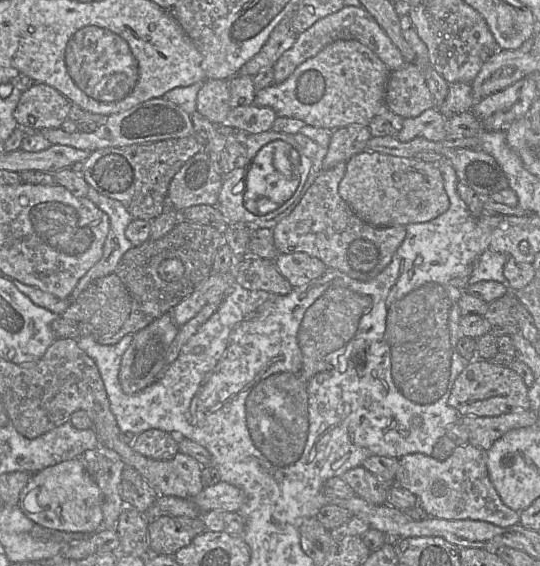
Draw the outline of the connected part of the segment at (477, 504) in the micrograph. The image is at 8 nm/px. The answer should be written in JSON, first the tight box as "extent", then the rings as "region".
{"extent":[391,443,520,527],"region":[[[470,443],[462,446],[457,446],[454,449],[453,453],[447,459],[443,461],[439,461],[433,458],[432,456],[424,455],[422,453],[412,453],[399,458],[399,463],[400,463],[400,469],[396,475],[396,482],[391,485],[398,485],[404,489],[409,490],[411,493],[413,493],[418,498],[419,506],[421,506],[425,510],[425,512],[429,515],[429,517],[436,517],[436,518],[441,518],[446,520],[470,519],[470,520],[486,521],[500,527],[509,527],[519,523],[520,512],[512,510],[511,508],[506,506],[504,502],[501,500],[498,492],[496,491],[489,477],[489,473],[487,469],[487,452],[478,447],[475,447],[471,445]]]}

